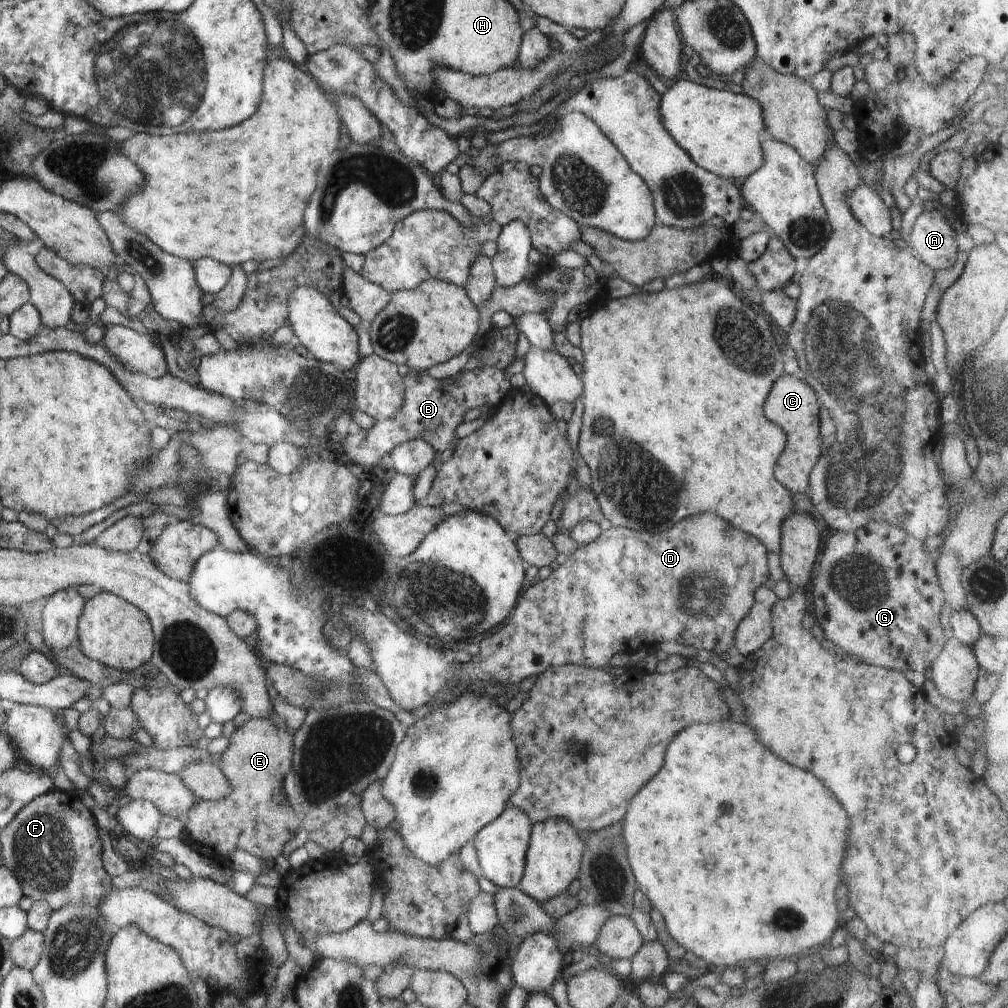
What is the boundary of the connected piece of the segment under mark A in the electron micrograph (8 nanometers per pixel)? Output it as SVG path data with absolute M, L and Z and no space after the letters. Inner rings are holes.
M924 210L916 217L907 247L935 271L950 268L957 259L959 248L948 218L940 210Z

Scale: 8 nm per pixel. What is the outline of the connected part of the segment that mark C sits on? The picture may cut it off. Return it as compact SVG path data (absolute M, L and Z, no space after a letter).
M788 374L780 375L776 384L772 386L768 398L766 398L766 404L764 404L766 418L770 422L778 424L788 436L788 446L774 468L774 476L792 494L796 492L802 494L808 490L809 474L822 452L819 408L818 395L812 386L805 379L799 379L795 375Z

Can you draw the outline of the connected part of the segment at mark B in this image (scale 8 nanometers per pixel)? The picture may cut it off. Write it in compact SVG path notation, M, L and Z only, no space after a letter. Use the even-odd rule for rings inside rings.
M494 366L476 367L462 372L458 382L452 377L434 379L427 370L411 370L403 377L403 382L405 396L402 408L392 418L375 420L375 425L370 429L353 426L348 434L344 435L344 459L350 458L354 464L368 471L377 466L384 455L390 454L396 446L410 440L425 440L436 452L455 449L459 441L455 434L456 428L463 422L464 414L472 408L480 408L486 404L499 405L513 389L504 371Z

